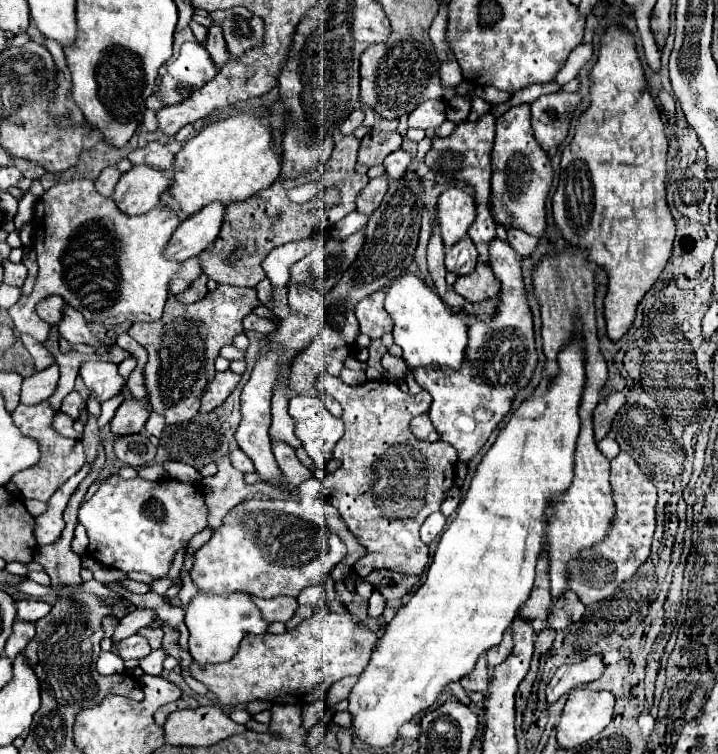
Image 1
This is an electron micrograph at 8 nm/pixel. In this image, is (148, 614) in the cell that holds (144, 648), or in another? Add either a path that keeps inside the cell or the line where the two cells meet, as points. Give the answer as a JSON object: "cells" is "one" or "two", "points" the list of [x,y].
{"cells":"two","points":[[114,645],[118,643],[118,641],[121,641],[122,639],[140,633]]}

